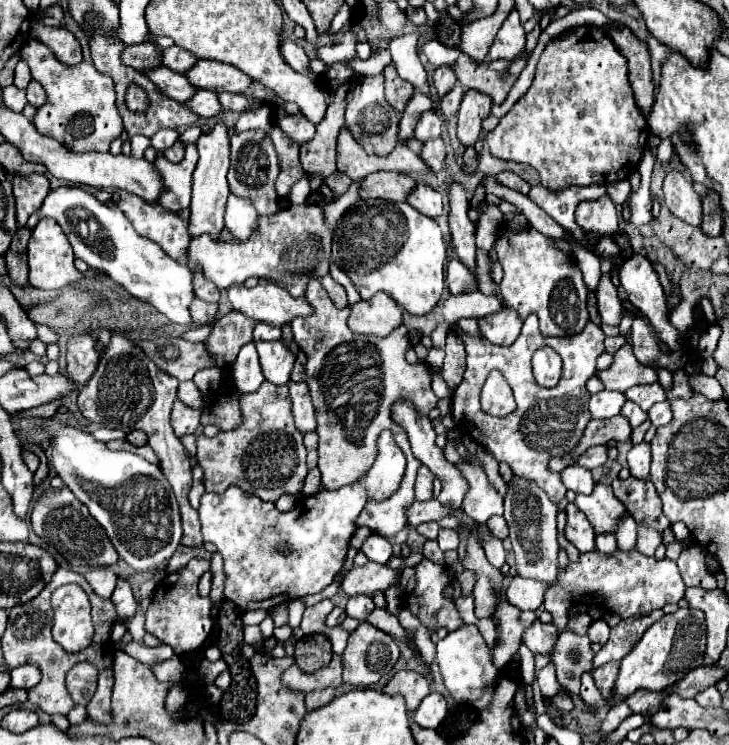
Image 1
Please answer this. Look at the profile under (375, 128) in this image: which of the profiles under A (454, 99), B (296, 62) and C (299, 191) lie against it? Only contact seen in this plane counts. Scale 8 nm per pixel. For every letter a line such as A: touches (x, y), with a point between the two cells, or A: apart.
A: apart
B: apart
C: apart

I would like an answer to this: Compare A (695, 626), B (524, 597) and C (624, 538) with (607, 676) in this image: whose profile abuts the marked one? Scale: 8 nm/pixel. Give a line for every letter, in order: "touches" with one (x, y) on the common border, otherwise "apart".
A: touches (600, 689)
B: apart
C: apart

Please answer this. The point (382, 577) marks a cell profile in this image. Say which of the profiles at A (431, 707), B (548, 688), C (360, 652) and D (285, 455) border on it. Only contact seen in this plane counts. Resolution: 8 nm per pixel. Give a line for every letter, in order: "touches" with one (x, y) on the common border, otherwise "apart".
A: apart
B: apart
C: apart
D: apart

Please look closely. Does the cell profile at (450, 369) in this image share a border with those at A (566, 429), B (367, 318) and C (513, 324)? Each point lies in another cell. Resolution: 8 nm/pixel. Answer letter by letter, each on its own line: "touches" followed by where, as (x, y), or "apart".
A: touches (464, 356)
B: apart
C: apart

